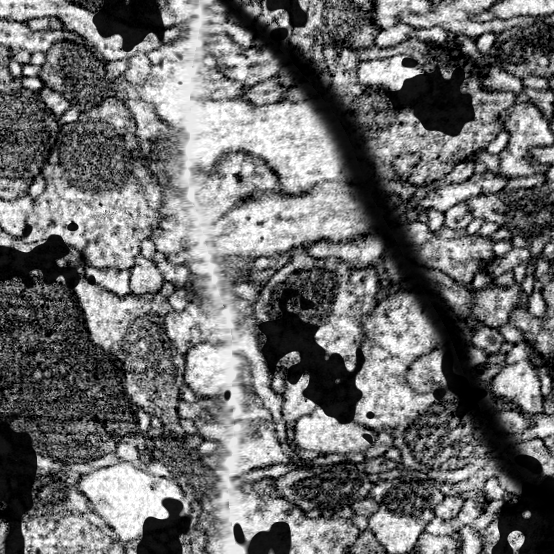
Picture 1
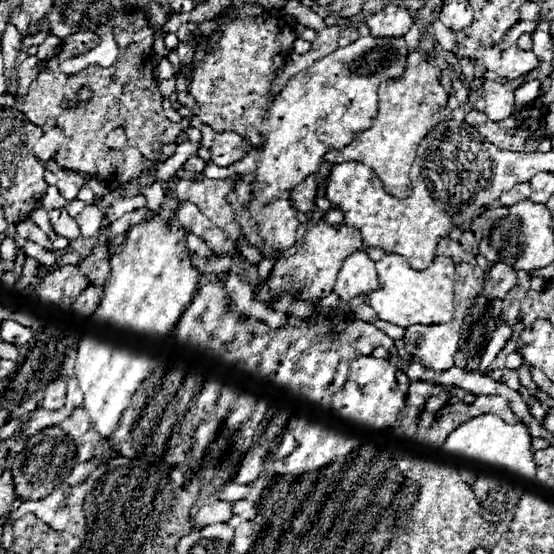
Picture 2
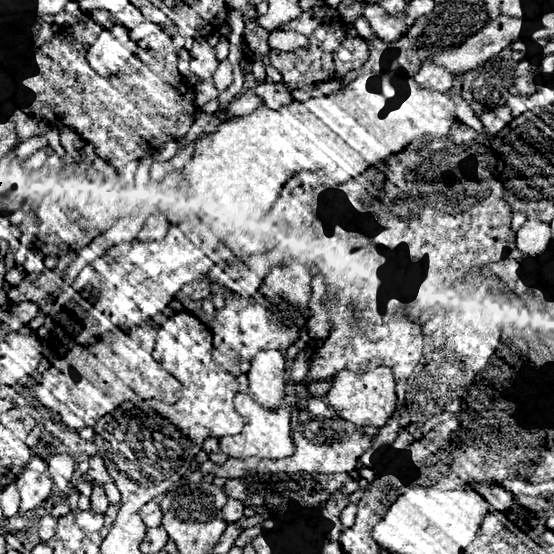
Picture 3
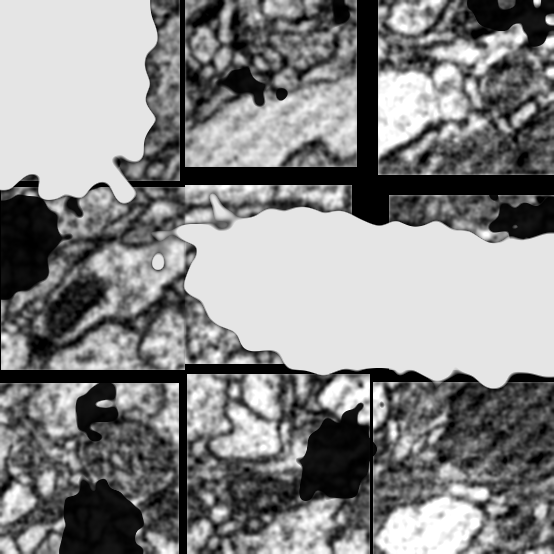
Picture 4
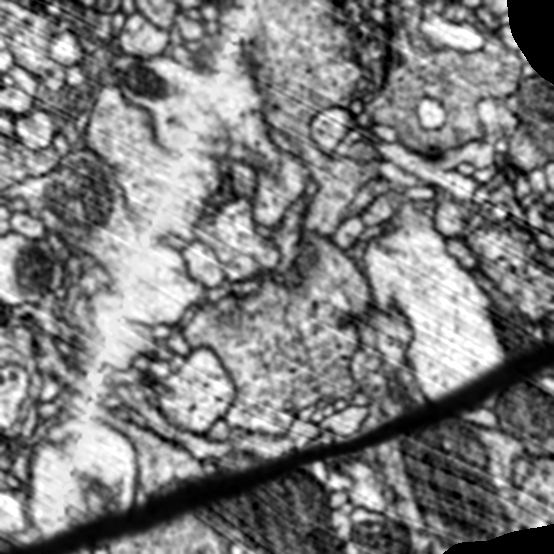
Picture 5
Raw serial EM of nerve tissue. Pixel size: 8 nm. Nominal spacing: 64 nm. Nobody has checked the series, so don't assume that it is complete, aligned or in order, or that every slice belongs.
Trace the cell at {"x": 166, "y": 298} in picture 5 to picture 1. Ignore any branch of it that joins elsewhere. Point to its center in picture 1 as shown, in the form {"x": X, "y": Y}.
{"x": 322, "y": 430}

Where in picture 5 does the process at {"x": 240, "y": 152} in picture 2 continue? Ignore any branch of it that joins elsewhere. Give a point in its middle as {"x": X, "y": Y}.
{"x": 326, "y": 129}

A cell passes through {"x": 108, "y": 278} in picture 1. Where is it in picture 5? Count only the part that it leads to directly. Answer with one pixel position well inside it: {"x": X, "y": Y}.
{"x": 302, "y": 434}

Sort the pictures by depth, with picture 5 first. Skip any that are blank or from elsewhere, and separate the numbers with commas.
5, 2, 3, 4, 1

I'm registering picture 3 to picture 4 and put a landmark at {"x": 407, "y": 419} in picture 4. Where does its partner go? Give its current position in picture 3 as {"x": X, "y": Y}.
{"x": 416, "y": 410}

